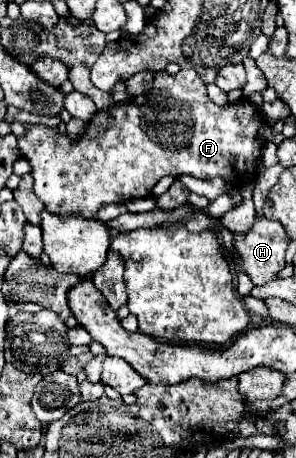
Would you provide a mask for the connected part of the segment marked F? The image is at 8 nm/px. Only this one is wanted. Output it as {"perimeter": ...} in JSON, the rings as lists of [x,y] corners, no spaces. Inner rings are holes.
{"perimeter":[[[180,69],[174,77],[166,71],[156,71],[152,89],[148,93],[140,95],[140,99],[134,99],[130,103],[118,103],[104,111],[96,111],[96,115],[86,123],[86,131],[78,141],[68,139],[68,135],[52,135],[52,127],[46,125],[24,125],[26,133],[18,137],[18,147],[22,157],[28,159],[32,165],[34,191],[44,201],[50,213],[58,213],[60,217],[76,213],[80,217],[92,219],[96,217],[96,211],[106,203],[122,203],[122,199],[130,201],[148,197],[152,193],[152,187],[164,175],[192,175],[198,179],[222,177],[232,185],[242,185],[238,181],[244,181],[248,173],[254,179],[254,173],[258,175],[262,151],[258,135],[264,123],[266,121],[260,109],[256,105],[252,107],[248,99],[246,103],[238,101],[224,107],[212,103],[206,95],[204,81],[200,81],[200,75],[194,69]],[[180,103],[188,103],[190,107],[190,119],[194,123],[192,131],[180,131]]]}

